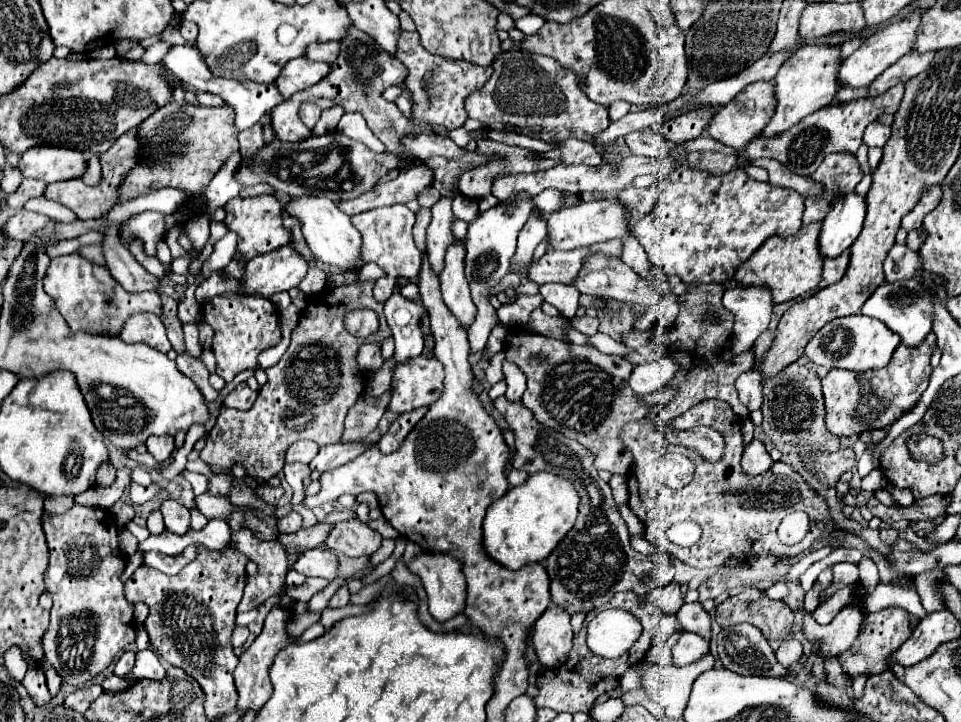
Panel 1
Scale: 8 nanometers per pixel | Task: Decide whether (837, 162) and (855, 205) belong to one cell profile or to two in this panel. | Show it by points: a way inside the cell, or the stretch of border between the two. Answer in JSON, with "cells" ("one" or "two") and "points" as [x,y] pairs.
{"cells":"two","points":[[822,222],[826,215],[829,215],[829,212],[842,199],[846,198],[846,195],[855,192]]}

